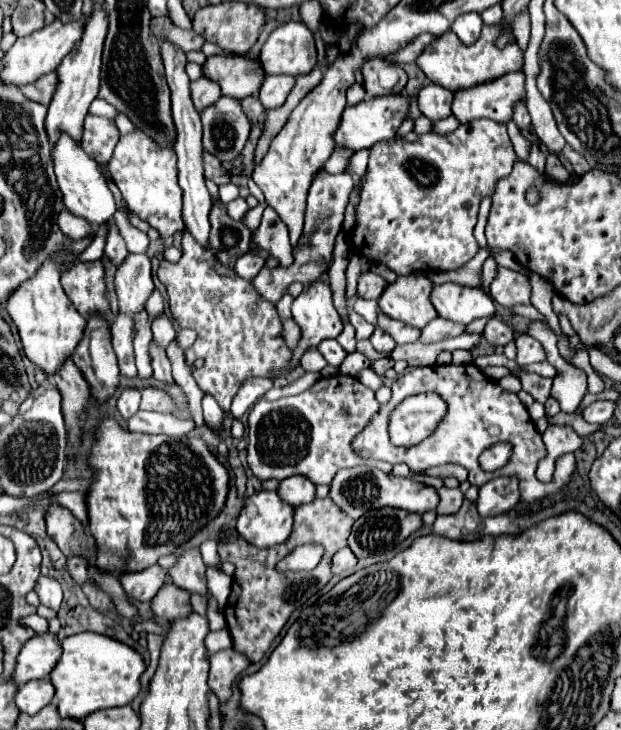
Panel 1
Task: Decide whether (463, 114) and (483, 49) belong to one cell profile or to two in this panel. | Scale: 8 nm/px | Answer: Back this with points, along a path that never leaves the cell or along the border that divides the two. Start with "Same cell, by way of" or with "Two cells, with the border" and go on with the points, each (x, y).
Two cells, with the border (453, 93), (460, 88), (476, 87), (476, 84), (495, 80), (500, 76), (508, 75), (508, 72), (522, 71)

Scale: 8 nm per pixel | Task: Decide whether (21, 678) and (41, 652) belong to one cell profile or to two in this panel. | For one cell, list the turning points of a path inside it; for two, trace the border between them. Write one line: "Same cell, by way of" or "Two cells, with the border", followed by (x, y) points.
Same cell, by way of (38, 668)

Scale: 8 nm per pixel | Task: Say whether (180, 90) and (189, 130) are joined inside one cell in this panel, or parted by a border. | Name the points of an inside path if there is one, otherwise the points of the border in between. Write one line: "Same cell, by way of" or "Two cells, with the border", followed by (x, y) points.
Same cell, by way of (185, 110)

